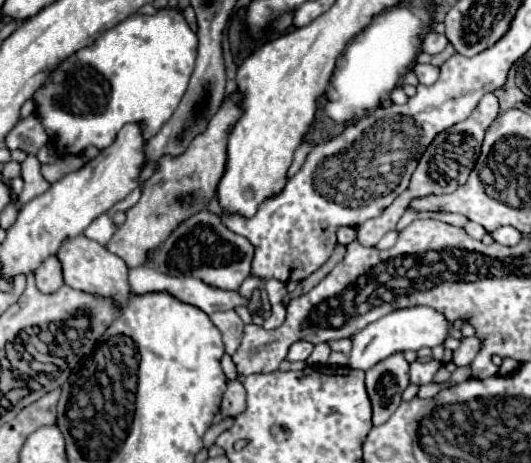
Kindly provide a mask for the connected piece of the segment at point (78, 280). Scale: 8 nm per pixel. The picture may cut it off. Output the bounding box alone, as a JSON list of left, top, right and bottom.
[58,235,130,309]

